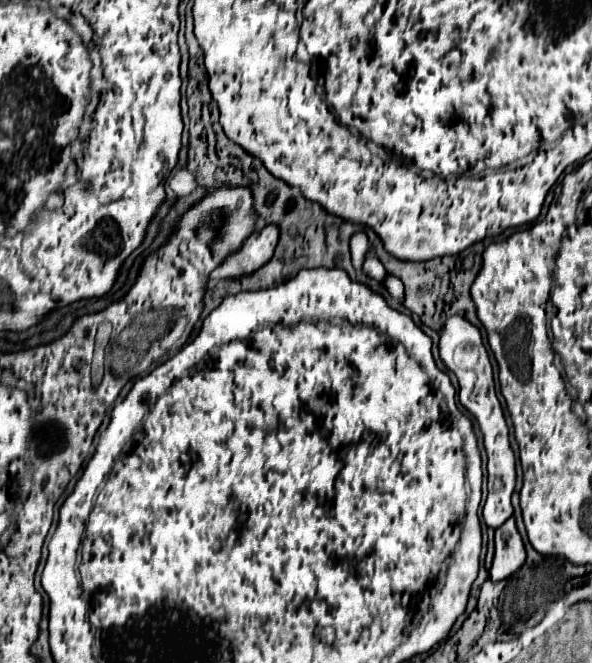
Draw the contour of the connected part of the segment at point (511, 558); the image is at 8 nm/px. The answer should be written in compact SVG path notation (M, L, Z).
M510 518L506 520L506 524L502 524L496 530L496 554L490 568L490 580L500 582L512 576L524 564L524 560L526 560L526 552L522 538L516 530L514 518Z

